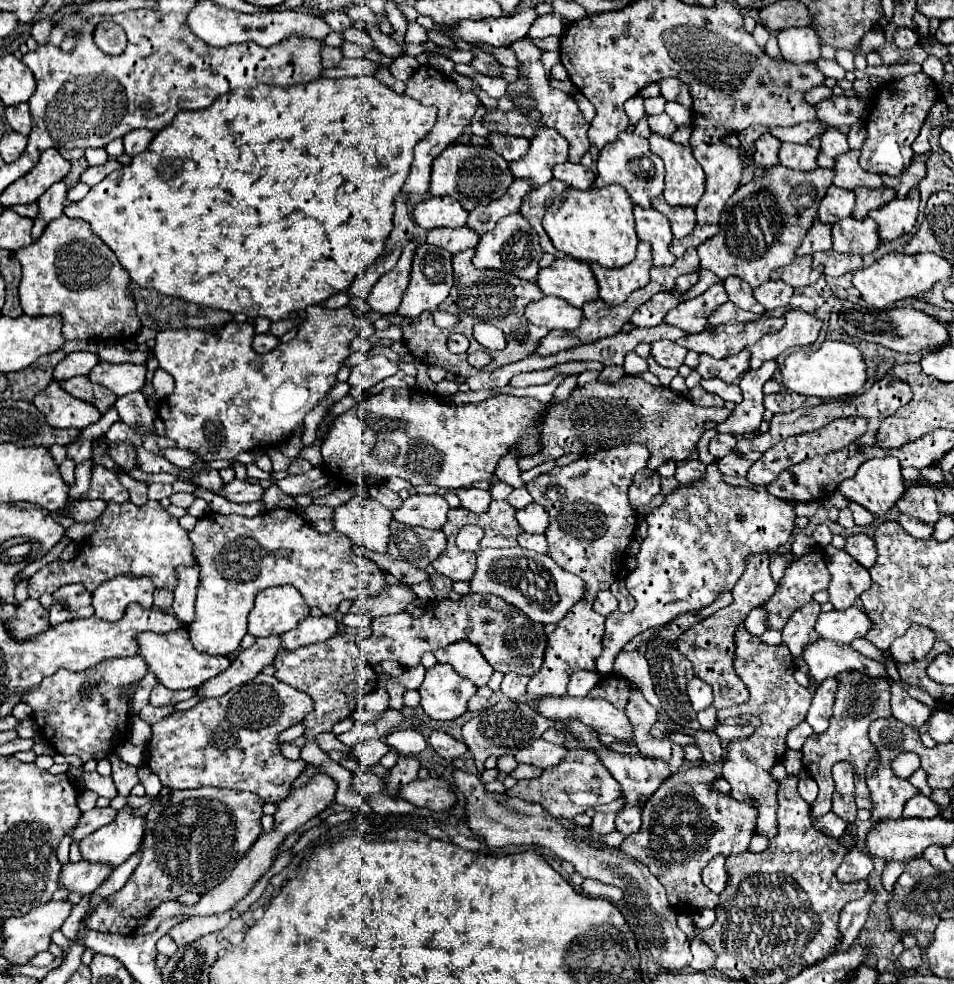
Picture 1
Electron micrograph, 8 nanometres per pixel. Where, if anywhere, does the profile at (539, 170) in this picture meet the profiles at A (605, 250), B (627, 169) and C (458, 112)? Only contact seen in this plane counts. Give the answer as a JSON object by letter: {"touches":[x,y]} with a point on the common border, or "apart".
{"A":"apart","B":"apart","C":"apart"}

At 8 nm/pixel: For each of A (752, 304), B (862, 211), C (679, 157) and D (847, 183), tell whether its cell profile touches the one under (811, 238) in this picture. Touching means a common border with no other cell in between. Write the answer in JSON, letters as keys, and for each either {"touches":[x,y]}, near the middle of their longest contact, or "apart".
{"A":"apart","B":"apart","C":"apart","D":"apart"}

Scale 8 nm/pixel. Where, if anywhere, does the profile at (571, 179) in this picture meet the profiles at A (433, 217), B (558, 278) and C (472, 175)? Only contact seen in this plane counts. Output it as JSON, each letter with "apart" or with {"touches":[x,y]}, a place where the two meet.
{"A":"apart","B":"apart","C":"apart"}

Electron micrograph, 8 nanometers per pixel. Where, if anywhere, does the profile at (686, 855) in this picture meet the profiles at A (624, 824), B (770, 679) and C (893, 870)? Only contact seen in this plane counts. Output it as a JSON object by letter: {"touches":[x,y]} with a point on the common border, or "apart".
{"A":{"touches":[640,825]},"B":{"touches":[747,801]},"C":"apart"}

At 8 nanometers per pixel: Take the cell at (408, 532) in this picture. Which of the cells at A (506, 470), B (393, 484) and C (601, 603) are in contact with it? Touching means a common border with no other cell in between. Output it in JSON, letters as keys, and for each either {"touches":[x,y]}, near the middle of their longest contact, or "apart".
{"A":"apart","B":"apart","C":"apart"}

